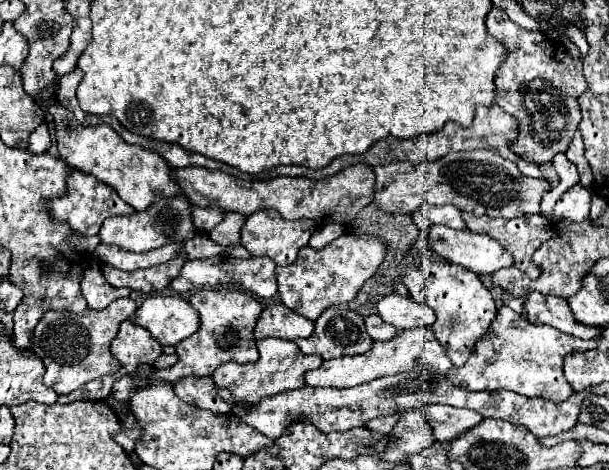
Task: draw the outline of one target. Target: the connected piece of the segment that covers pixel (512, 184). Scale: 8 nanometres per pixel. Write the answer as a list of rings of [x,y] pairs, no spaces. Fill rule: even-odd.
[[[450,151],[446,157],[432,163],[412,165],[406,161],[378,167],[372,203],[386,213],[412,213],[424,203],[452,203],[460,211],[468,211],[472,215],[512,219],[526,213],[538,213],[544,191],[550,191],[550,183],[546,179],[524,177],[512,161],[506,161],[492,151]]]

